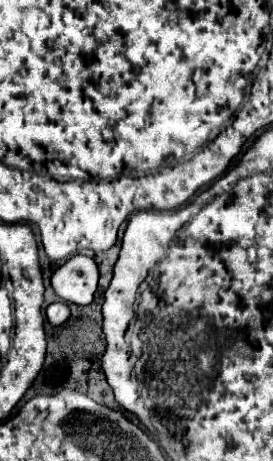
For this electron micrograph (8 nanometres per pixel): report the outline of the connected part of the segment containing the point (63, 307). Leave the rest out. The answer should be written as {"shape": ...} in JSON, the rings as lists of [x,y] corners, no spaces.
{"shape":[[[54,302],[46,308],[46,318],[52,326],[60,326],[64,324],[68,318],[70,318],[70,310],[68,310],[68,304],[64,302]]]}

